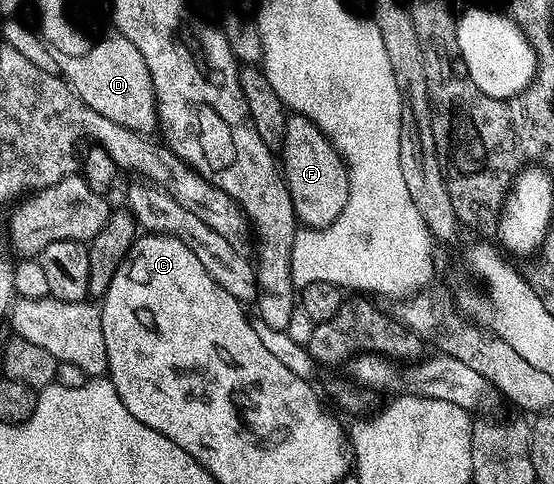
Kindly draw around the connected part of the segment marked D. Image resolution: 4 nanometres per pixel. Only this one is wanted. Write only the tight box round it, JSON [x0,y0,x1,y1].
[57,37,158,135]

